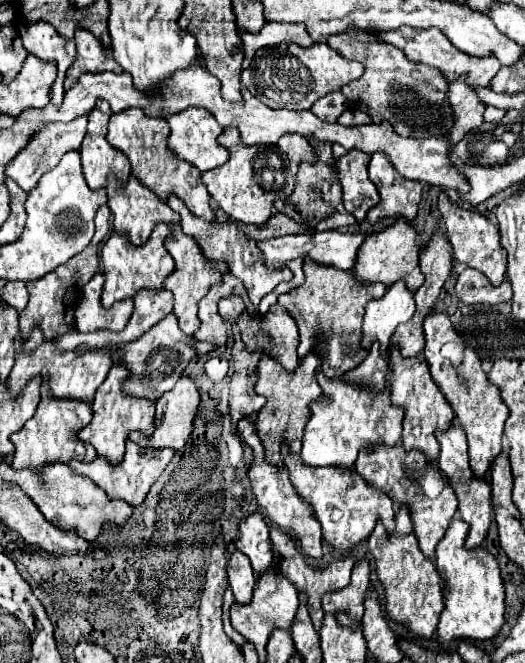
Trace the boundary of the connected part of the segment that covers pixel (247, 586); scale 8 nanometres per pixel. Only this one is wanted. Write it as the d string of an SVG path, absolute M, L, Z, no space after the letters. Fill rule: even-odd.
M233 552L229 558L227 576L229 576L229 586L233 590L235 602L237 604L251 602L251 594L253 594L253 586L255 586L255 574L251 570L251 562L247 562L247 556L243 556L241 552Z

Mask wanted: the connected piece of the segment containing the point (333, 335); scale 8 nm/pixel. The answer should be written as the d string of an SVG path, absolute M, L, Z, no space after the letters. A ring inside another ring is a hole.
M305 260L305 282L279 296L279 304L295 318L295 324L299 328L299 360L303 362L313 350L321 356L321 360L327 360L325 352L339 352L339 376L355 366L359 366L369 348L361 346L361 324L365 314L365 304L369 300L377 300L387 292L385 284L361 284L357 282L349 272L317 264L313 260Z

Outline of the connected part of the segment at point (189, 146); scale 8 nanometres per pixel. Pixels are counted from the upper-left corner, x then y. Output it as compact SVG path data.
M187 108L179 114L173 114L167 118L171 126L171 136L169 136L169 146L173 154L185 162L191 162L195 168L201 172L213 170L217 166L223 166L229 158L229 152L217 142L217 136L223 132L223 128L215 122L215 118L205 110L205 108Z

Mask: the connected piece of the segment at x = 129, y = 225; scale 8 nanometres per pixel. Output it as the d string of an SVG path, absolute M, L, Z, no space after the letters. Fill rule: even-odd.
M133 176L129 178L129 182L123 188L117 186L115 178L109 178L107 196L109 196L107 206L111 208L111 214L113 214L113 232L125 234L133 246L145 244L147 238L151 236L151 232L155 230L155 226L159 222L179 224L179 214L173 212L163 200L159 200L149 188L145 188L143 184L139 184L139 180L135 180Z

